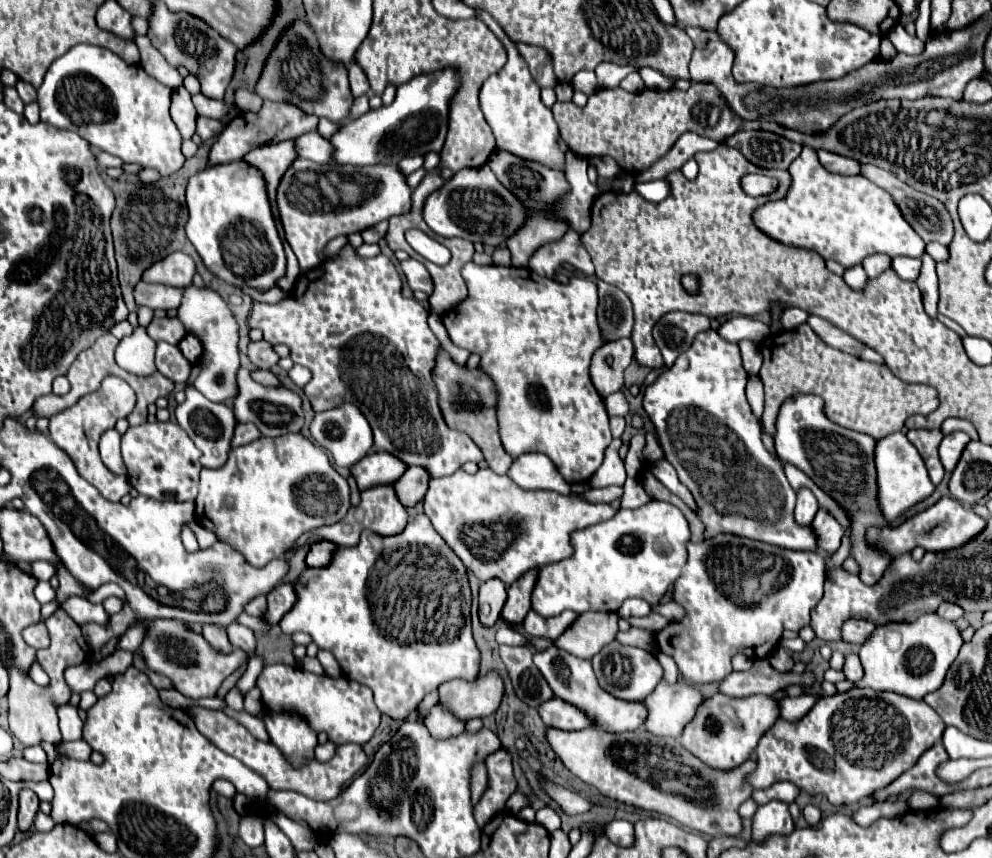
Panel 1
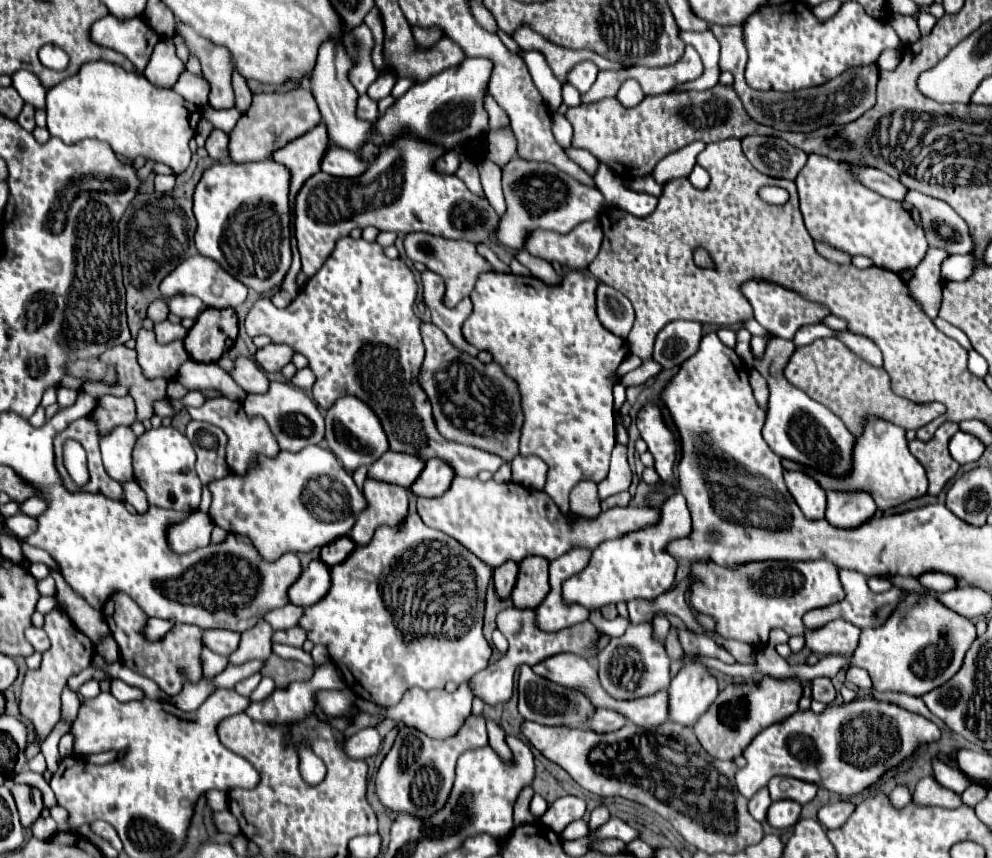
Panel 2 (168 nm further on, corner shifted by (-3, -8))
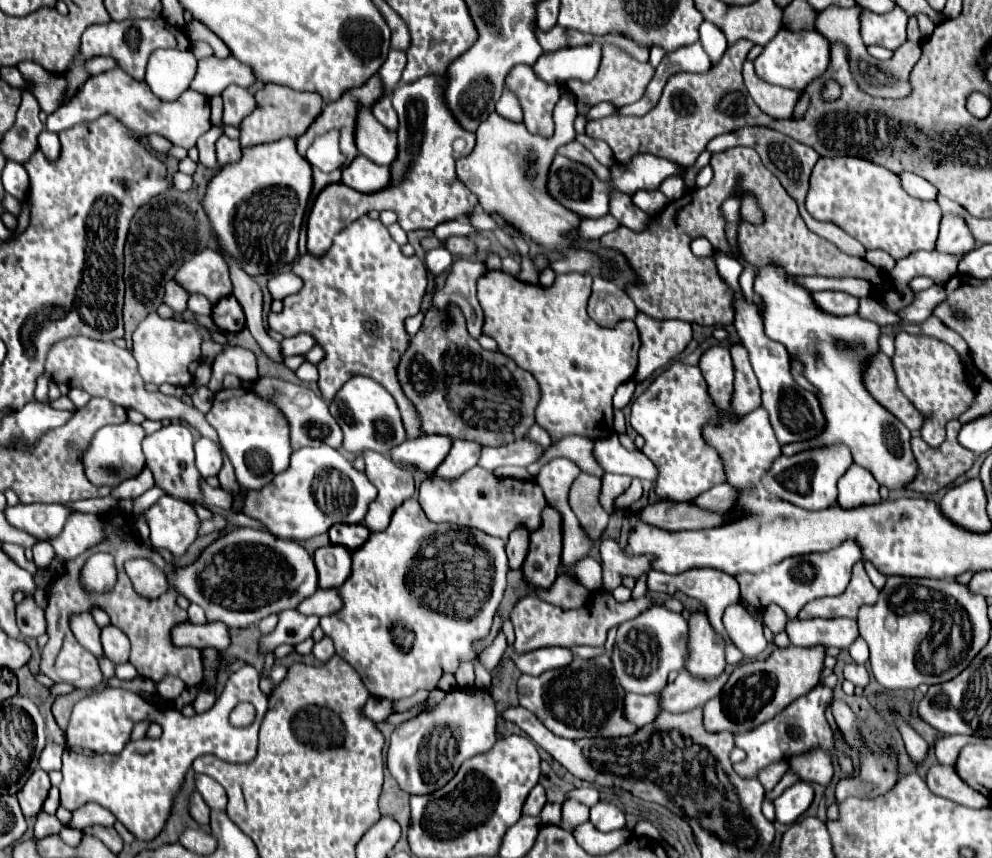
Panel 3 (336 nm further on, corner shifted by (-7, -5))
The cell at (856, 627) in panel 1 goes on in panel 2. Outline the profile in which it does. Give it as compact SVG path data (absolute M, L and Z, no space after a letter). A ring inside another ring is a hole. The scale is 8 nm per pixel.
M834 620L830 626L822 626L816 630L804 630L806 648L816 654L838 654L852 656L858 644L860 628L852 626L844 620Z

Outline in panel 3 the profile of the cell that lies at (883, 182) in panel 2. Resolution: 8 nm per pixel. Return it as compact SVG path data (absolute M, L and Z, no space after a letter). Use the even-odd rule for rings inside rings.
M898 173L898 179L900 179L900 185L902 189L912 195L912 197L920 197L920 199L936 199L938 191L922 177L918 175L912 175L912 173Z

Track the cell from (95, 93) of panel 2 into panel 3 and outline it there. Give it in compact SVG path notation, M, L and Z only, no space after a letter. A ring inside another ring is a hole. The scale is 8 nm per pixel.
M120 67L88 77L86 83L80 87L80 91L76 91L68 99L68 103L64 103L58 111L48 115L46 127L48 131L60 133L76 125L92 123L102 115L112 115L114 119L118 119L132 133L134 139L156 133L166 137L172 145L178 145L184 149L194 147L198 137L210 129L210 105L206 95L186 89L176 101L162 101L150 91L146 81L138 81L130 77Z

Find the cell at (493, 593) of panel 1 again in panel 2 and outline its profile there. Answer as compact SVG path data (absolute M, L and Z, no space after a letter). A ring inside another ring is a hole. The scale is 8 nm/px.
M504 562L504 566L498 566L494 570L494 584L496 584L496 592L500 598L510 596L516 584L516 574L518 574L518 564L514 562Z

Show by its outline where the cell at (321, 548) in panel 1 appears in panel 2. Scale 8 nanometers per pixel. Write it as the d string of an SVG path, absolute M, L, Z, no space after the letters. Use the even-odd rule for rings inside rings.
M348 536L338 538L336 542L332 542L332 544L328 544L328 546L322 548L320 558L322 558L328 566L340 564L340 562L344 562L344 560L348 558L348 554L354 550L354 546L356 546L356 544L354 544Z

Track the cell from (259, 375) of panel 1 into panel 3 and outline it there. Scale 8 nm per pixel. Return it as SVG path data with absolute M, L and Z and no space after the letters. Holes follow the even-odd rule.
M226 347L216 361L212 363L212 379L208 383L208 389L212 393L222 389L222 379L224 375L236 375L242 381L256 383L260 379L258 375L258 361L256 355L244 347Z

